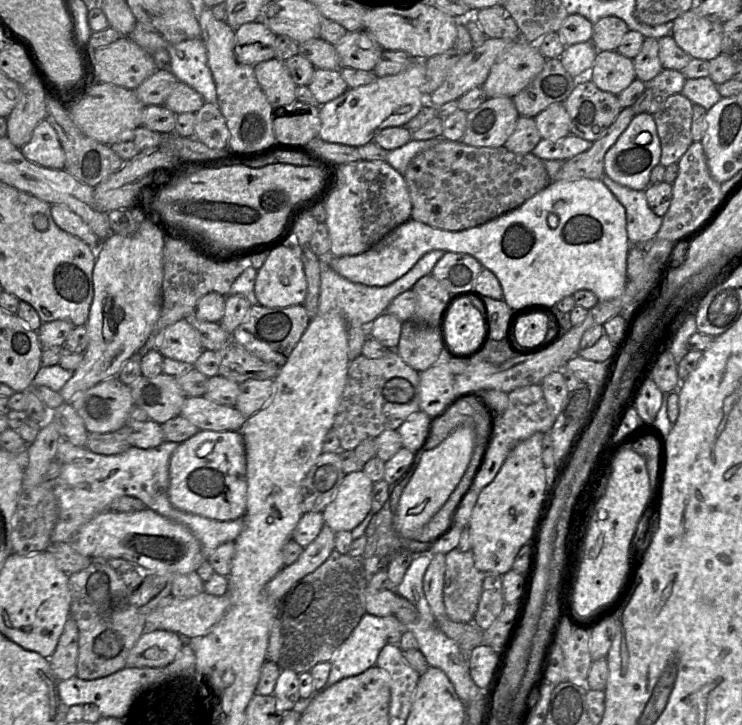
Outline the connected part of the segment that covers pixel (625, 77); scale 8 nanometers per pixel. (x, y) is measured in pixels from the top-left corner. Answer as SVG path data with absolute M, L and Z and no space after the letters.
M598 51L588 78L602 91L619 95L635 79L633 60L616 51Z

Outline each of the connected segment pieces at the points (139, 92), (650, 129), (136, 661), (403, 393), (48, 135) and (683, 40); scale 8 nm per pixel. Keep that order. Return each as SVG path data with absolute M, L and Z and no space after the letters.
M157 69L134 91L144 106L164 105L165 100L175 88L178 79L166 70Z
M635 115L616 143L606 152L604 172L613 181L633 190L645 191L650 185L650 173L660 164L661 143L653 115Z
M169 630L145 631L126 659L126 667L164 667L172 663L184 645L184 639Z
M396 350L378 359L367 358L363 354L350 362L346 384L332 429L340 440L342 450L354 450L367 438L376 438L385 430L397 430L412 414L420 411L419 372L407 365Z
M45 119L35 127L30 140L20 148L29 161L51 169L64 169L65 153L57 132Z
M693 9L681 14L673 21L671 36L676 44L691 58L713 60L722 53L723 24L696 14Z

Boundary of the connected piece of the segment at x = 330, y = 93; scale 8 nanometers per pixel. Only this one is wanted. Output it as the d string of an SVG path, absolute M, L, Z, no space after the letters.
M321 68L315 70L308 87L318 105L323 105L339 97L349 89L339 69Z

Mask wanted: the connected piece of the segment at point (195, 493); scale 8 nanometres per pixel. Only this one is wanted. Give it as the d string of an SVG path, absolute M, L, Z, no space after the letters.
M199 430L180 443L169 463L169 500L174 507L219 521L241 518L247 505L246 451L241 431Z

